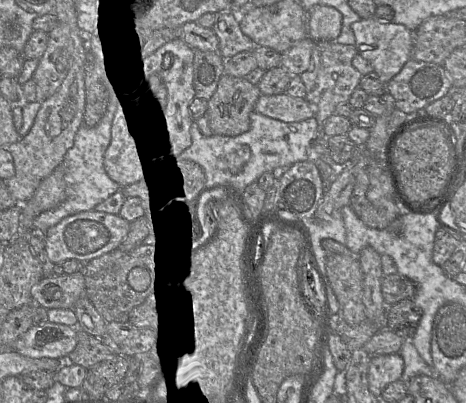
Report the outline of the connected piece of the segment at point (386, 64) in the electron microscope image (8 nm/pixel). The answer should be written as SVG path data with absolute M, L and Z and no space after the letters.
M374 17L361 19L352 24L355 46L358 53L368 60L380 80L387 85L411 58L414 46L414 32L402 24L382 22Z

